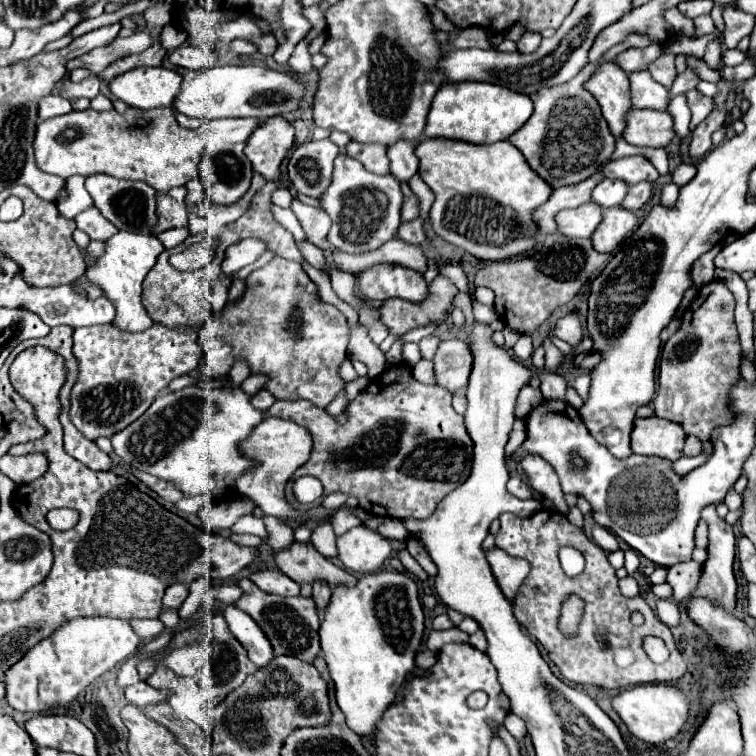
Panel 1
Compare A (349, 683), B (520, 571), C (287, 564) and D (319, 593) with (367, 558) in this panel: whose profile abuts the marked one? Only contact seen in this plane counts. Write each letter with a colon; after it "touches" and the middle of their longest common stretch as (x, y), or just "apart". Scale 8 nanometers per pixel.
A: touches (372, 572)
B: apart
C: touches (348, 571)
D: apart

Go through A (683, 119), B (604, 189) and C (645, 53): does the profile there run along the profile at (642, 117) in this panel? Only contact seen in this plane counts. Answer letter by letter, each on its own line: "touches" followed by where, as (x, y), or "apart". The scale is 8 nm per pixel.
A: touches (672, 122)
B: apart
C: apart

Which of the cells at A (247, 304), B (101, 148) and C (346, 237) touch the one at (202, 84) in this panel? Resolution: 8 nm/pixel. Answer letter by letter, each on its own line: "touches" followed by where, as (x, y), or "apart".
A: apart
B: touches (232, 118)
C: apart

